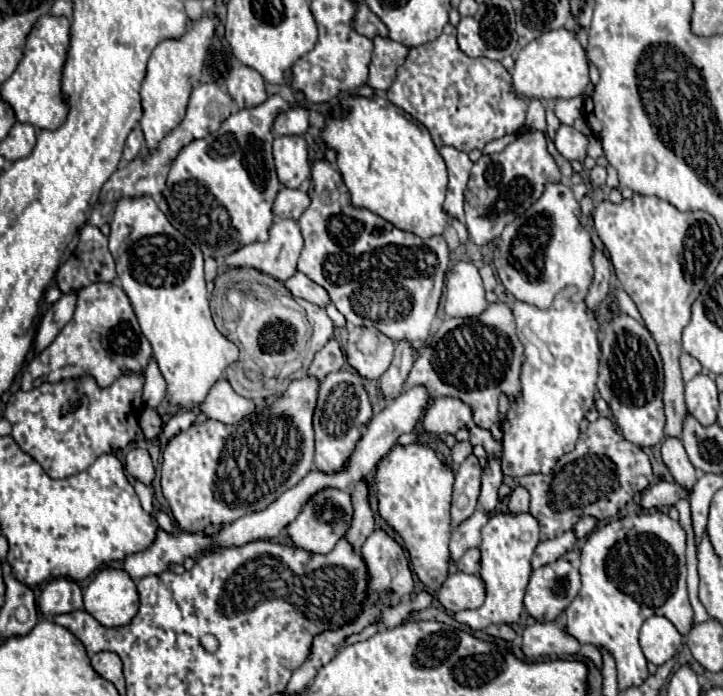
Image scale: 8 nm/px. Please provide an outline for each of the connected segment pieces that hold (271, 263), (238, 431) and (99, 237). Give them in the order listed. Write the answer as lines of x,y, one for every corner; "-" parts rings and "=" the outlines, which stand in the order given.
276,217
270,227
270,237
266,241
256,241
256,243
248,243
248,245
238,247
234,253
226,255
226,265
252,267
252,269
258,269
260,273
266,273
266,275
278,279
278,281
286,281
288,277
292,277
296,273
296,261
302,251
302,245
304,245
304,239
300,235
296,221
=
304,377
292,381
278,399
272,399
276,403
276,431
266,429
264,419
262,423
244,419
236,425
208,419
172,437
162,455
160,483
178,527
198,533
210,524
232,523
246,513
262,511
296,485
314,465
312,413
316,393
318,381
=
86,223
80,229
80,241
74,255
64,265
60,265
56,273
58,289
68,295
80,287
114,279
116,267
108,251
108,237
104,237
98,227

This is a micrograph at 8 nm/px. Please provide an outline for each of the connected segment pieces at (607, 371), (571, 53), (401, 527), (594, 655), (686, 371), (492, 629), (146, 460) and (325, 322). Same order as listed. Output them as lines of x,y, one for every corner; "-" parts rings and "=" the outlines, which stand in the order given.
618,313
606,323
606,327
602,327
600,349
602,349
602,357
600,357
598,391
600,391
602,399
610,405
614,423
620,427
622,437
626,441
638,445
638,447
654,447
654,445
658,445
662,441
662,437
664,437
664,425
666,425
664,407
662,407
664,375
662,375
662,359
660,359
660,353
656,349
656,343
652,339
652,335
634,317
630,317
626,313
=
556,29
552,33
542,33
536,41
530,41
516,55
516,65
512,69
512,91
526,101
538,99
572,99
584,93
588,85
588,63
582,45
576,35
568,29
=
419,443
410,444
408,447
394,447
378,463
374,475
374,495
378,499
378,513
402,537
404,547
410,553
414,573
432,593
436,593
448,577
452,485
454,469
438,461
430,446
=
584,645
584,647
580,649
580,653
582,653
582,657
590,659
596,669
602,669
602,655
600,655
600,651
598,651
594,645
=
682,353
682,357
680,357
680,367
682,367
684,381
690,381
690,379
696,377
698,373
702,373
702,365
700,365
700,361
696,361
696,359
690,357
688,353
=
490,625
486,631
488,631
488,635
500,637
500,639
504,639
504,641
514,641
514,639
516,639
516,633
514,633
512,627
508,627
508,625
=
132,449
126,455
126,469
132,477
140,479
146,485
150,485
154,479
154,465
152,465
150,453
146,449
=
296,299
308,313
308,321
314,329
312,333
312,339
308,341
308,353
316,353
320,351
332,337
334,337
334,321
326,315
326,311
310,301
304,301
304,299

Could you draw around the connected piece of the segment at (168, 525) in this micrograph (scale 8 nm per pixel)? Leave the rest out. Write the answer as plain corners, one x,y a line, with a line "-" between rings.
156,509
156,519
158,519
160,527
162,527
166,533
178,533
178,527
176,527
174,519
172,519
172,517
170,517
166,511
162,511
162,509

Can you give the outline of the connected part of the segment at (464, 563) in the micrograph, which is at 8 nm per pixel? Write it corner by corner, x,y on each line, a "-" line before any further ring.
468,549
464,553
464,557
458,561
458,569
462,573
478,575
478,571
480,571
480,549

